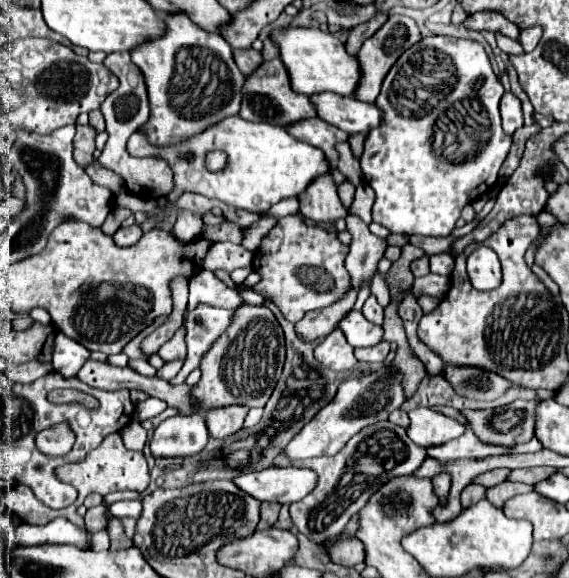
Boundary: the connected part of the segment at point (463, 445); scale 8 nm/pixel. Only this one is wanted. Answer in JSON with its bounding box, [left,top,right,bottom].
[427,429,513,461]

